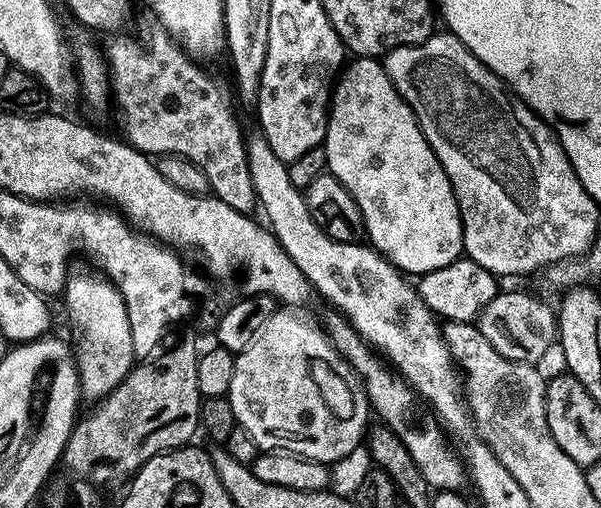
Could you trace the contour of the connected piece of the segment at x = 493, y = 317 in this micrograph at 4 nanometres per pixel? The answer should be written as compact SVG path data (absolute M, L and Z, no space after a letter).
M520 290L498 292L486 308L482 308L478 319L482 336L490 340L494 352L502 352L506 360L515 362L531 362L540 364L548 354L548 349L553 349L558 338L558 314L540 298L532 294L523 294Z

